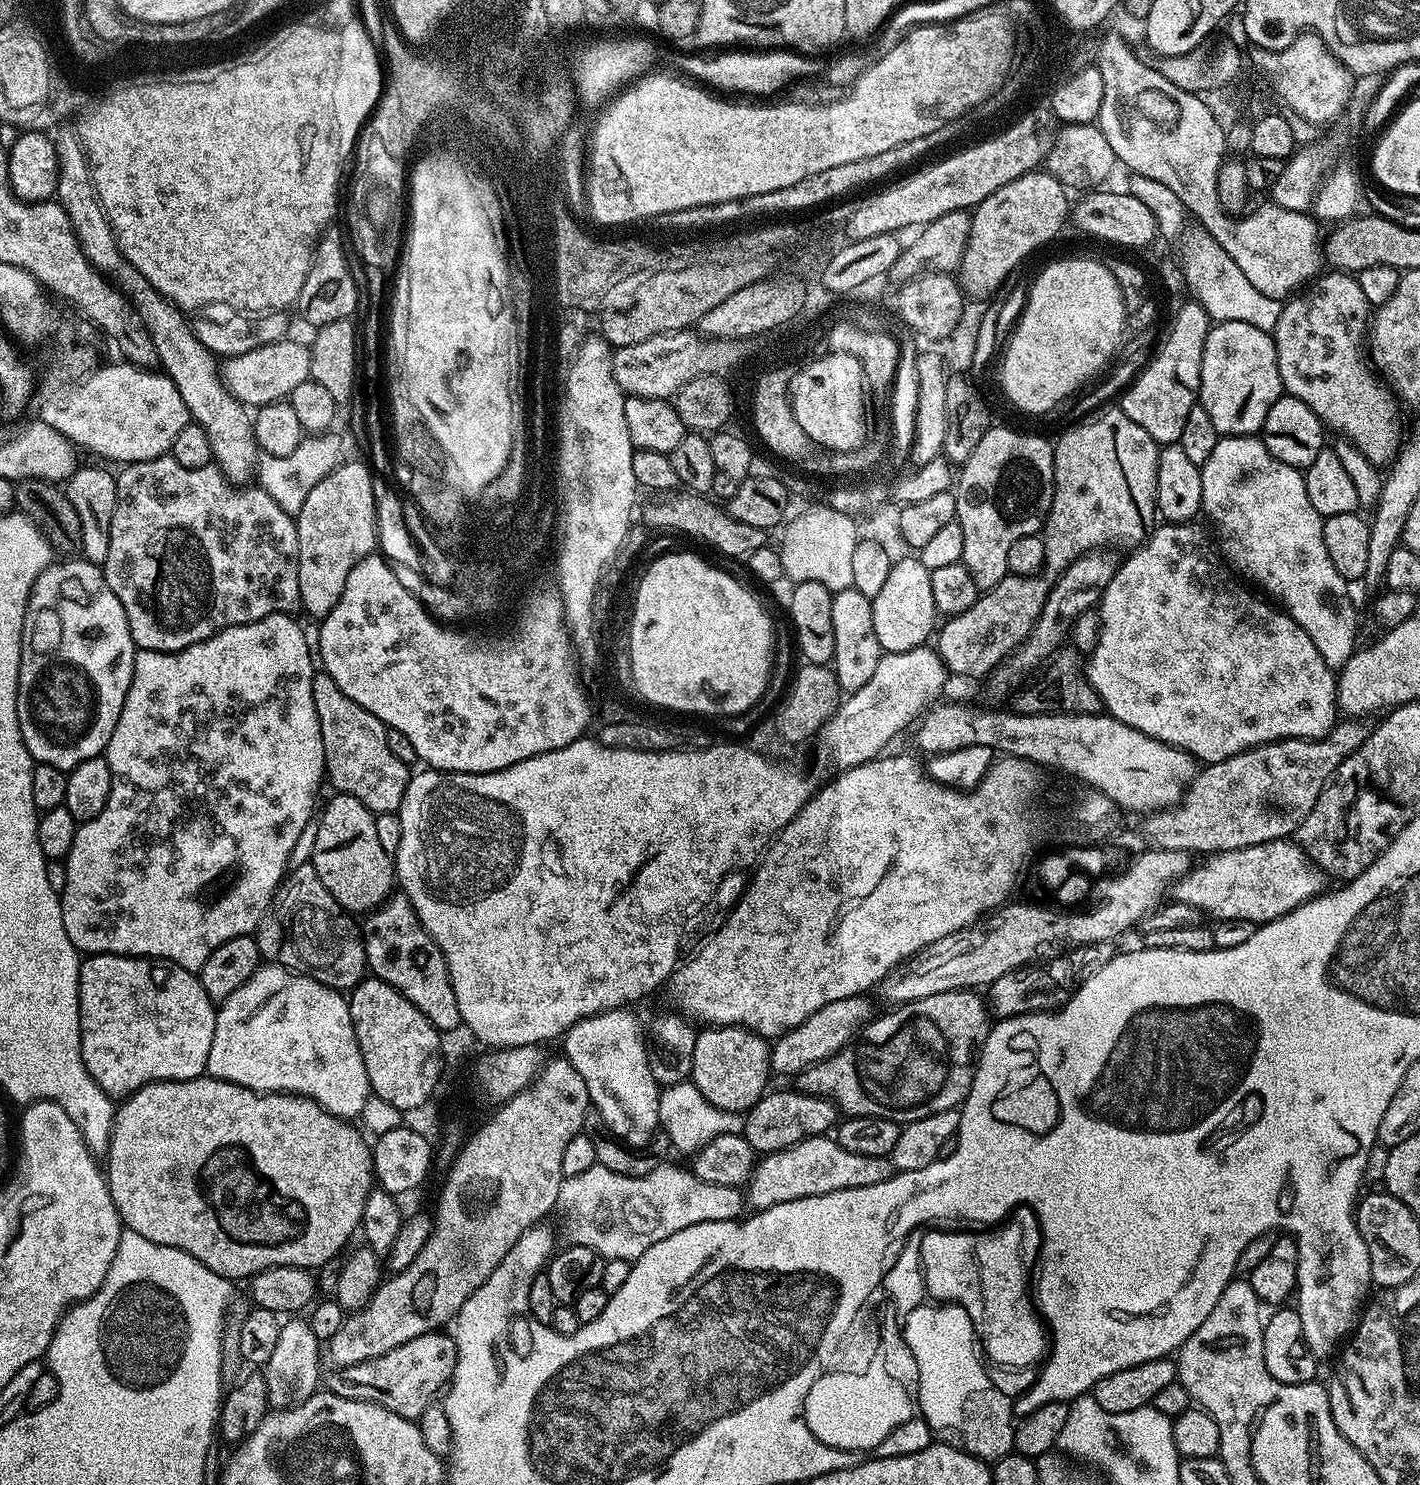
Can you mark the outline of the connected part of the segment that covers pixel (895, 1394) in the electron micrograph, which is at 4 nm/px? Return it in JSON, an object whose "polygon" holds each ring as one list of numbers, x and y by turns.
{"polygon":[[840,1380,832,1384,820,1382,810,1398,808,1398,808,1426,818,1430,824,1448,832,1448,832,1452,852,1452,852,1456,860,1456,863,1460,876,1460,880,1446,888,1440,889,1434,901,1432,903,1427,910,1426,917,1417,908,1414,908,1400,904,1392,890,1380,876,1380,876,1392,840,1392]]}

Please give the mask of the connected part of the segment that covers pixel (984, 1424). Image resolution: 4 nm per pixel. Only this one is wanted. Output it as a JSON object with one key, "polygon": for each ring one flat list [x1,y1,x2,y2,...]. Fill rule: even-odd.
{"polygon":[[940,1302,937,1308,928,1308,921,1306,913,1310,909,1316,902,1320,902,1340,907,1344,909,1350,914,1354,916,1365,918,1366,918,1403,920,1406,920,1416,928,1424,928,1430,939,1443,949,1444,958,1450,962,1450,966,1454,976,1456,985,1462,995,1462,1008,1455,1014,1448,1014,1434,1016,1433,1016,1425,1014,1423,1014,1400,1013,1397,1006,1395,1002,1390,998,1390,994,1386,994,1382,990,1382,988,1377,988,1368,982,1359,981,1353,978,1351,978,1341,976,1339,976,1331,970,1322,970,1314,966,1314,966,1310,962,1310,958,1304,950,1304]]}

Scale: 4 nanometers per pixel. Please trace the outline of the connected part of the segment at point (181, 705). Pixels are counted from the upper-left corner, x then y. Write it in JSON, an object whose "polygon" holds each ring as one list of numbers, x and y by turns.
{"polygon":[[276,612,258,622,222,628,210,638,186,646,180,652,137,651,130,690,106,749,112,775,110,798,96,820,85,820,77,827,74,842,63,861,66,886,60,894,62,922,77,952,97,956,159,958,182,966,188,972,199,973,206,958,210,958,222,942,230,942,230,938,239,936,252,936,259,928,287,873,286,862,294,842,301,837,306,824,314,819,316,795,320,792,320,783,323,785,326,780,322,726,318,722,318,710,314,710,312,689,314,648,308,645,308,636,300,629,299,622,292,619,296,618]]}

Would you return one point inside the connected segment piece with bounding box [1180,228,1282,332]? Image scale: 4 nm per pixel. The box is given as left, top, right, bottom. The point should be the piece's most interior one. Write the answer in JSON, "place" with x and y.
{"place":[1213,280]}

